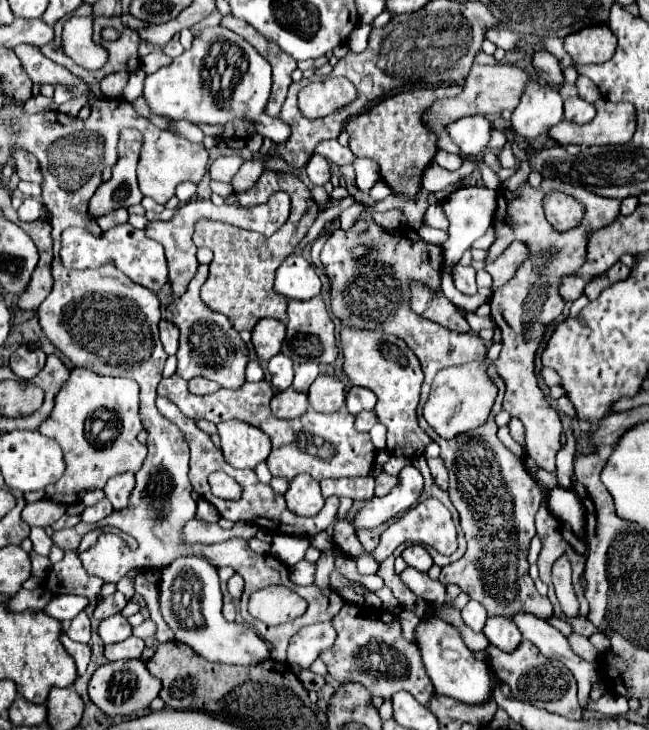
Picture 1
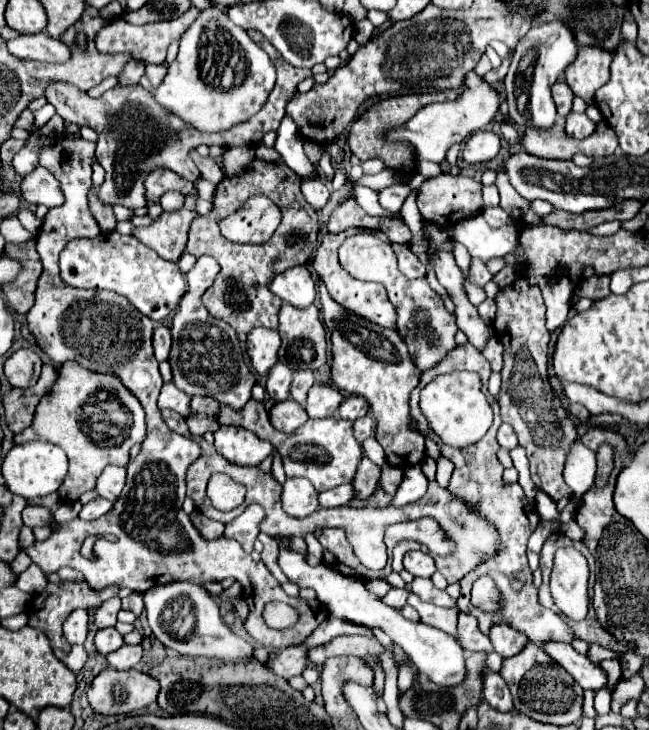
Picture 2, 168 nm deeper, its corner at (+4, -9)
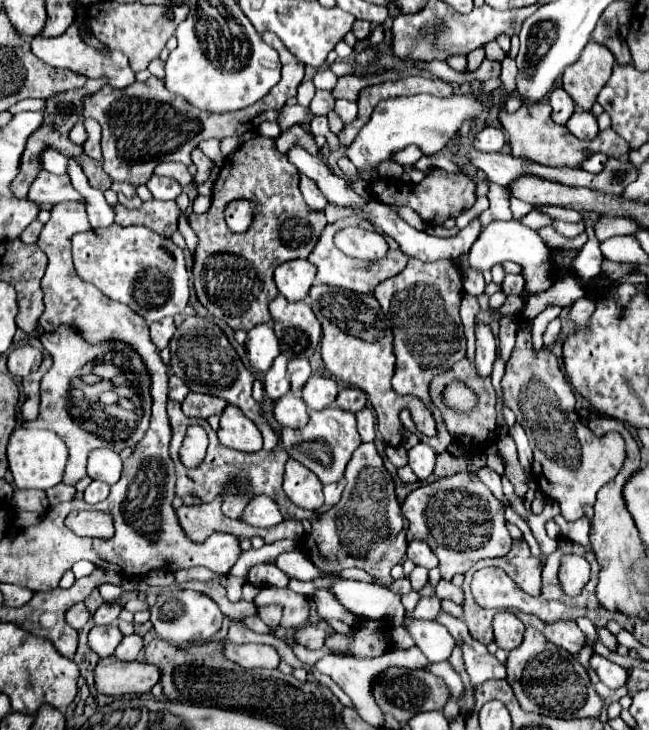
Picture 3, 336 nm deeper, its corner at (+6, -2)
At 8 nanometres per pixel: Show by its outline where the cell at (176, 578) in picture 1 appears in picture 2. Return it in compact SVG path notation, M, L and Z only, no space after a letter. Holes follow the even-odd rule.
M172 582L168 586L156 586L144 592L144 604L146 604L146 616L152 634L166 648L174 648L182 656L194 656L194 658L206 656L206 658L224 658L224 660L234 660L238 656L240 658L252 656L252 644L230 632L230 628L224 624L218 612L218 604L198 584ZM184 618L194 618L194 626L188 634L184 634Z

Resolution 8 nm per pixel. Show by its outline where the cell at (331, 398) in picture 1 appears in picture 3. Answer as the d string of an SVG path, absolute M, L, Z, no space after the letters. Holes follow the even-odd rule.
M314 375L308 379L308 383L302 389L302 399L308 405L308 409L320 411L324 407L330 407L338 395L338 385L330 377Z

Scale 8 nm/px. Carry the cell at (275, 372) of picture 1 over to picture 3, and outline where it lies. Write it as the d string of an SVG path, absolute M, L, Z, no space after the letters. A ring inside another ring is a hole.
M278 355L270 367L270 371L264 375L264 391L266 397L270 397L272 401L286 395L290 391L290 381L288 381L288 357Z

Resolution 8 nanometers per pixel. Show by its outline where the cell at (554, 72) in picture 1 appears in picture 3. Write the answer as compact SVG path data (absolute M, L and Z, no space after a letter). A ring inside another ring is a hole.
M556 87L550 93L550 105L552 105L552 119L556 123L566 123L566 119L570 119L570 115L576 109L572 97L562 87Z

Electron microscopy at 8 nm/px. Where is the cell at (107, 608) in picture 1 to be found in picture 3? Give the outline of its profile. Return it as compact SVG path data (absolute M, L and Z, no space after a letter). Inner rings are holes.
M118 601L114 603L102 603L98 611L94 613L94 623L96 625L112 625L118 619L118 613L122 611L122 605Z

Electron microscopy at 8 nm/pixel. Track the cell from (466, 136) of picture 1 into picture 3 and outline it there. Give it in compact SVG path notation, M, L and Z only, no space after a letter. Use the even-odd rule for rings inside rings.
M484 127L482 131L478 131L474 135L472 147L476 151L488 153L488 151L500 151L504 143L506 143L506 139L504 139L504 133L500 129L496 129L496 127Z

